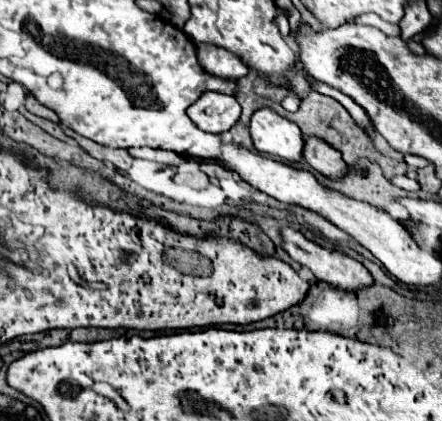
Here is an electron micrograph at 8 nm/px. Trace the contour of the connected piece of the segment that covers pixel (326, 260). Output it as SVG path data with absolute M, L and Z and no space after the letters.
M291 226L281 228L281 246L291 256L291 260L299 262L301 266L307 266L315 274L315 278L319 278L319 280L323 280L323 282L327 282L331 286L337 286L337 288L343 288L343 290L359 290L359 288L365 288L369 284L373 284L373 278L363 268L363 264L359 264L357 260L345 256L343 252L323 248L323 246L307 240L299 230L295 230Z

